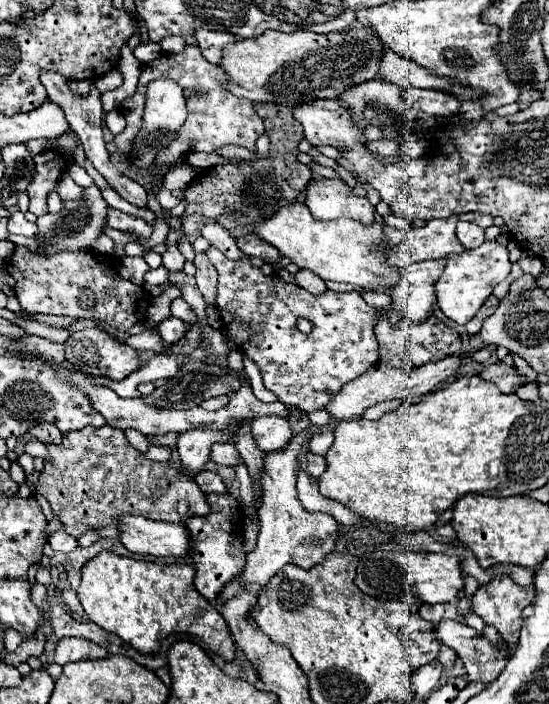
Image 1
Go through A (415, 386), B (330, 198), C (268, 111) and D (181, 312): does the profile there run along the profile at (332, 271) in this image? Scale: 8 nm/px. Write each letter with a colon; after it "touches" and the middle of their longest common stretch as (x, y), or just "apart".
A: apart
B: touches (336, 219)
C: touches (270, 215)
D: apart

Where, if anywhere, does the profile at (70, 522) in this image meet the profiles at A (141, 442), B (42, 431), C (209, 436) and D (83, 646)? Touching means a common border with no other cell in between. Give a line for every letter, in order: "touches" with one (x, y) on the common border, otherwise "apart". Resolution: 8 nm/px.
A: touches (132, 445)
B: touches (54, 442)
C: touches (188, 469)
D: apart

